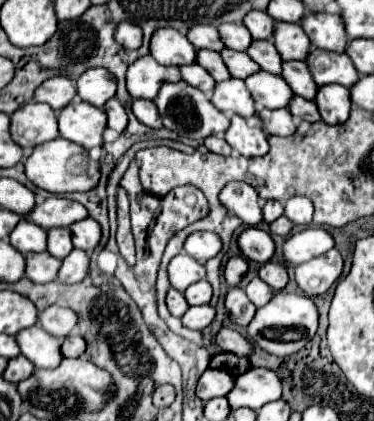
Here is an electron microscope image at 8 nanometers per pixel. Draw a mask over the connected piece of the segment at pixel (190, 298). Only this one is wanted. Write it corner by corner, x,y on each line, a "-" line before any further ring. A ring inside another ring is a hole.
207,280
195,282
185,290
185,298
189,302
189,306
201,306
201,304
209,304
213,296
213,288

